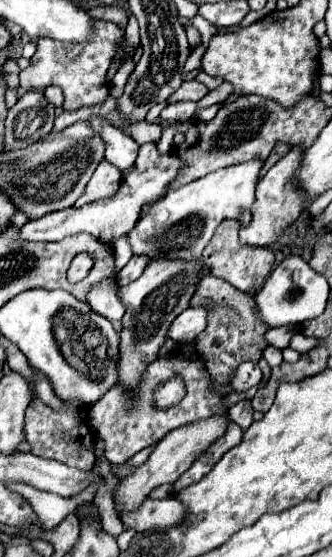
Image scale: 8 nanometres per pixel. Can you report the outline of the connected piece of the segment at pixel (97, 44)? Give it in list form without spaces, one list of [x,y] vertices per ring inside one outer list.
[[[93,20],[93,34],[89,42],[57,42],[53,38],[39,38],[37,50],[31,56],[31,64],[19,74],[21,90],[41,90],[51,84],[61,86],[65,94],[65,110],[77,110],[81,106],[93,106],[107,98],[107,70],[113,62],[123,64],[129,56],[125,42],[125,30],[107,20]]]

